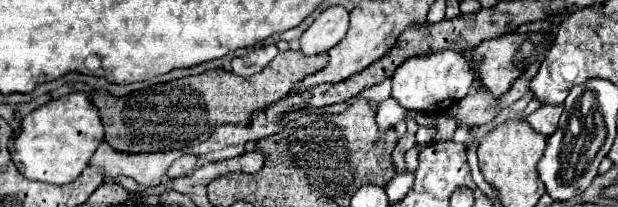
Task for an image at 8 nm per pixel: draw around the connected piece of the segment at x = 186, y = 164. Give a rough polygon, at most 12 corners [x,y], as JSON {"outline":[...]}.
{"outline":[[185,155],[169,167],[167,177],[189,175],[197,167],[197,155]]}

